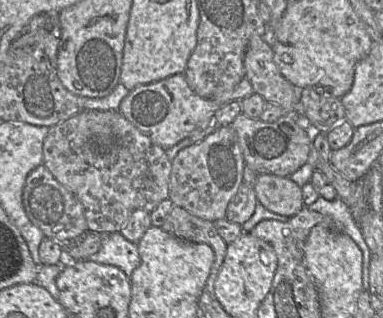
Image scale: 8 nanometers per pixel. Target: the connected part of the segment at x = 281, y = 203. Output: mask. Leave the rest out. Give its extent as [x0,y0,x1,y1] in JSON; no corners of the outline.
[254,174,302,217]

